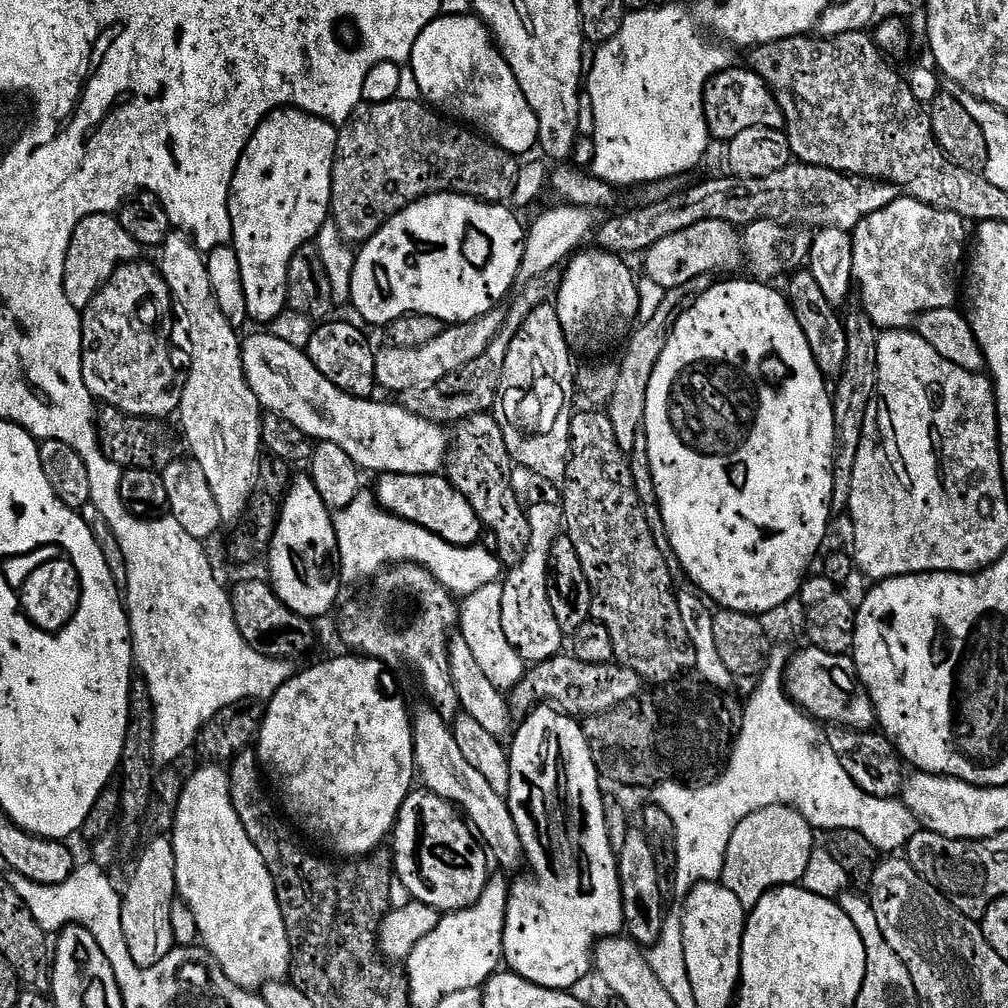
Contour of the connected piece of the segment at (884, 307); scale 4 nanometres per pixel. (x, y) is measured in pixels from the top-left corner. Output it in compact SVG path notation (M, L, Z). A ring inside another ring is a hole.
M898 198L886 210L872 214L851 233L853 277L864 303L864 316L880 330L908 330L924 312L956 308L956 295L962 292L962 269L966 264L964 247L970 244L970 228L962 217L938 210L921 200Z

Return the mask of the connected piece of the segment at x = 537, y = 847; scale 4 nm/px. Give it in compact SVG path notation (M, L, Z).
M537 706L527 713L523 720L524 725L521 728L519 725L515 731L514 739L516 738L516 741L510 744L508 753L510 786L506 793L506 799L516 832L520 835L520 847L526 857L526 864L528 860L529 866L536 873L533 876L524 876L521 880L513 879L511 881L508 909L505 914L503 963L522 980L528 980L532 984L549 988L555 992L562 992L575 989L574 986L586 979L588 974L591 975L594 968L594 953L600 941L619 937L625 931L624 895L620 889L620 866L617 853L614 851L614 844L612 848L611 834L613 835L613 833L610 831L610 812L608 808L604 809L604 792L600 789L602 777L594 762L594 754L588 741L588 735L584 733L584 724L577 717L569 716L567 712L561 712L555 706Z

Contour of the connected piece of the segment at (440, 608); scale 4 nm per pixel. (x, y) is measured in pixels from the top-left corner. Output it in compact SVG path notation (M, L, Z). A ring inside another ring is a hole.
M417 564L389 566L379 573L371 584L372 589L369 590L365 600L339 609L340 621L337 622L336 628L340 631L341 642L348 647L345 649L369 660L381 660L389 666L405 664L410 671L416 672L425 694L430 698L428 700L431 706L445 718L455 717L461 711L461 704L451 674L452 658L448 635L457 631L460 622L457 597L442 587L425 568L420 568Z

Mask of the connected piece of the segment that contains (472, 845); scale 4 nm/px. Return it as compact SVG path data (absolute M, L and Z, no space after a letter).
M427 790L421 791L421 793L421 796L419 794L408 796L390 837L395 879L398 881L399 887L401 884L412 895L409 897L415 903L435 908L441 914L472 908L482 898L483 891L486 890L488 884L490 877L489 853L486 851L485 845L478 839L476 832L470 827L468 820L462 815L460 808L447 801L446 798L440 798Z

